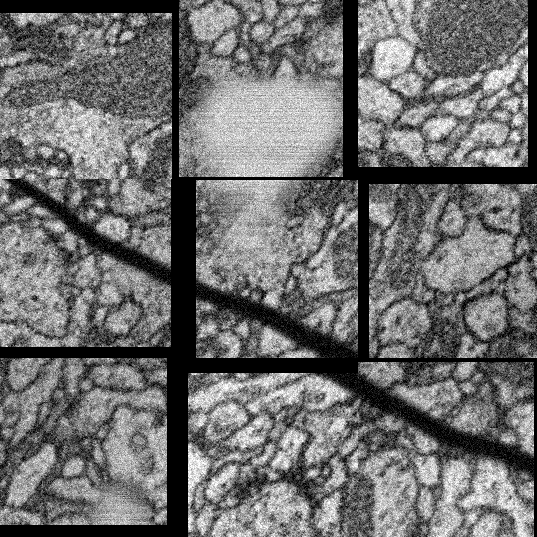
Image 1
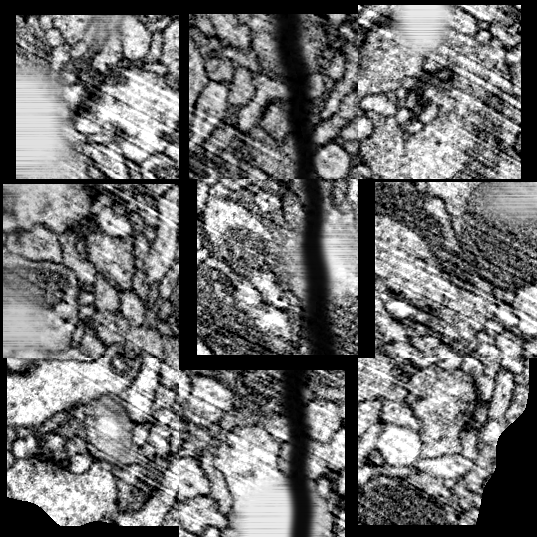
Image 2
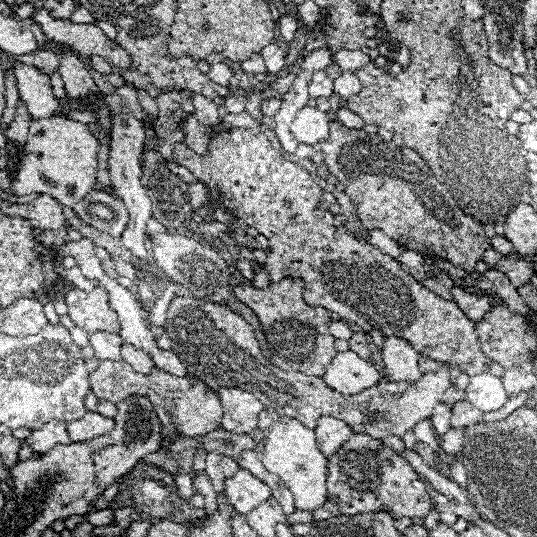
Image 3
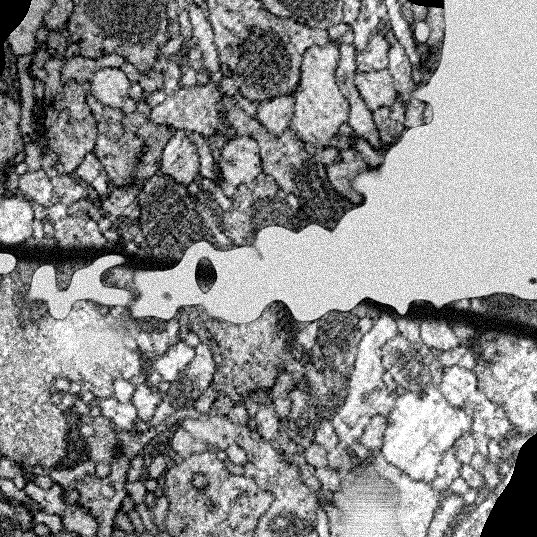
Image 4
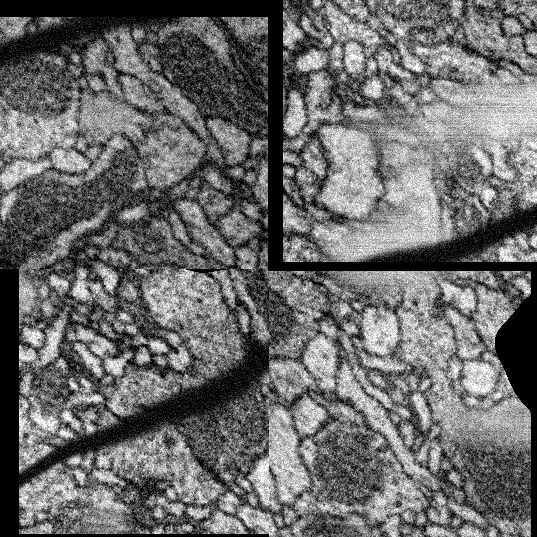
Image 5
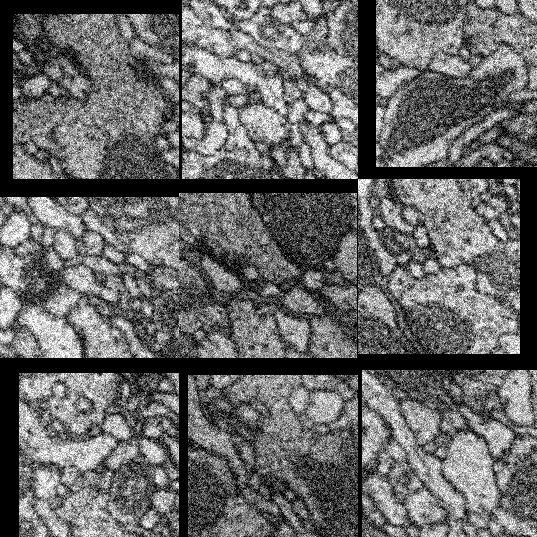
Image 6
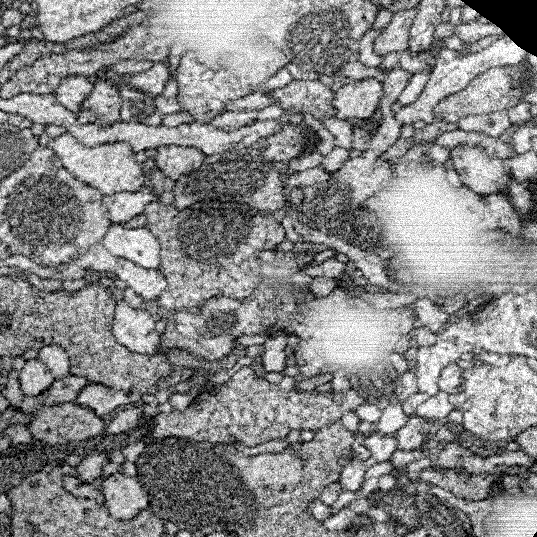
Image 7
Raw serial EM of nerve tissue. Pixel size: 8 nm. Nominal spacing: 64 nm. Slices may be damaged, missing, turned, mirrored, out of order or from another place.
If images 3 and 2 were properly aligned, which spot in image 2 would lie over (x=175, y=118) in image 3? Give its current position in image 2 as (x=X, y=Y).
(x=269, y=105)

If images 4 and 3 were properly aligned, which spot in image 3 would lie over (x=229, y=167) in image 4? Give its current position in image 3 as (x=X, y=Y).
(x=350, y=366)

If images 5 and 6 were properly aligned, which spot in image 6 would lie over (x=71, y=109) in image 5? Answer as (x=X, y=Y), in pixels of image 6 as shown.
(x=458, y=15)

